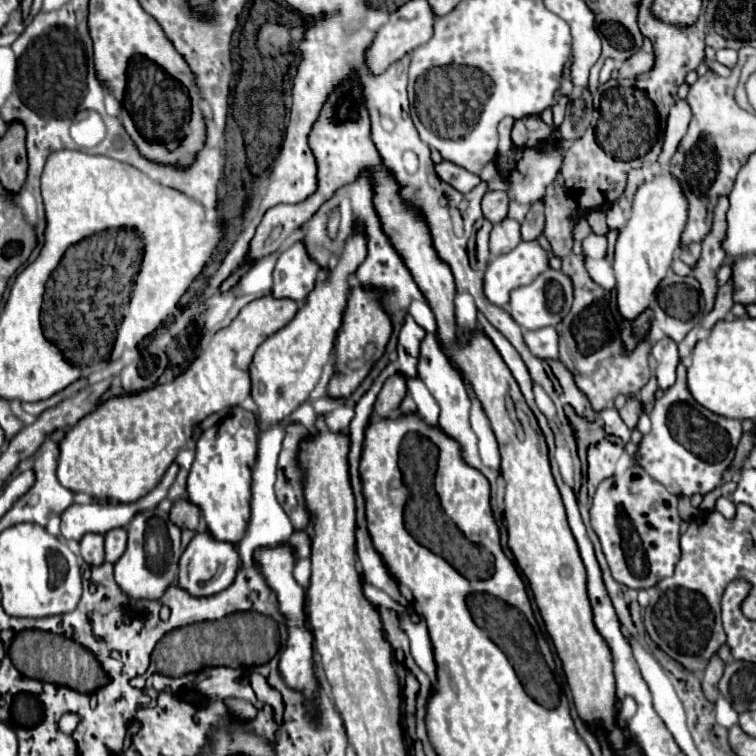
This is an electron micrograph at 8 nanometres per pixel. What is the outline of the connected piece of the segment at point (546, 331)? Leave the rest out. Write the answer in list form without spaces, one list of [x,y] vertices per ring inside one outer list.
[[[522,326],[520,328],[524,330],[524,340],[526,340],[526,344],[528,344],[528,348],[534,356],[538,356],[538,358],[558,358],[558,332],[556,332],[555,326],[544,326],[544,328],[536,328],[536,330],[526,330]]]

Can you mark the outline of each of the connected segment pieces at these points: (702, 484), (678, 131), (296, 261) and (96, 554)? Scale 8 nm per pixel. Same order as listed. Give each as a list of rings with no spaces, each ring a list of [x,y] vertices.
[[[682,364],[678,366],[676,384],[672,388],[668,388],[664,392],[664,396],[658,398],[656,404],[654,404],[654,410],[650,414],[652,430],[650,430],[650,434],[646,434],[642,438],[642,444],[638,448],[636,458],[638,458],[638,464],[656,482],[660,482],[662,486],[666,486],[668,492],[672,492],[676,496],[692,496],[692,494],[702,494],[704,496],[704,494],[708,494],[710,490],[714,490],[716,486],[722,484],[722,474],[732,464],[736,446],[738,446],[738,442],[742,438],[742,422],[740,420],[732,420],[732,418],[722,418],[722,438],[718,442],[716,440],[710,440],[710,444],[706,444],[706,458],[702,460],[698,454],[686,450],[670,434],[670,428],[668,428],[668,412],[670,412],[670,408],[674,404],[688,404],[688,406],[696,404],[694,398],[688,392],[688,386],[686,386],[686,368]]]
[[[676,100],[670,116],[668,116],[668,126],[666,126],[666,138],[664,138],[664,148],[662,154],[658,156],[658,164],[660,168],[666,168],[666,164],[670,162],[672,154],[678,148],[678,142],[682,140],[682,136],[686,134],[686,128],[690,124],[690,106],[686,100]]]
[[[302,240],[286,248],[274,268],[274,290],[276,298],[290,298],[296,302],[306,300],[314,288],[314,280],[320,266],[310,258]]]
[[[86,534],[80,540],[80,552],[88,566],[100,566],[104,562],[104,538],[100,534]]]

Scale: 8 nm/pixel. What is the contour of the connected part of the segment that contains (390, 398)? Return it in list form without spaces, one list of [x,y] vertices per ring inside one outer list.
[[[402,374],[390,376],[378,394],[374,412],[378,416],[386,416],[390,410],[398,410],[404,396],[406,396],[406,378]]]

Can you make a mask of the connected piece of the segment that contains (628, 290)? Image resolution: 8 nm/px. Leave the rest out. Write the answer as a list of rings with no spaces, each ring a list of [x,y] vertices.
[[[660,174],[652,182],[644,182],[632,204],[632,218],[620,232],[614,250],[614,278],[616,278],[616,302],[624,320],[638,318],[652,302],[654,292],[666,276],[674,252],[680,246],[680,234],[686,226],[688,204],[680,184],[670,174]]]

